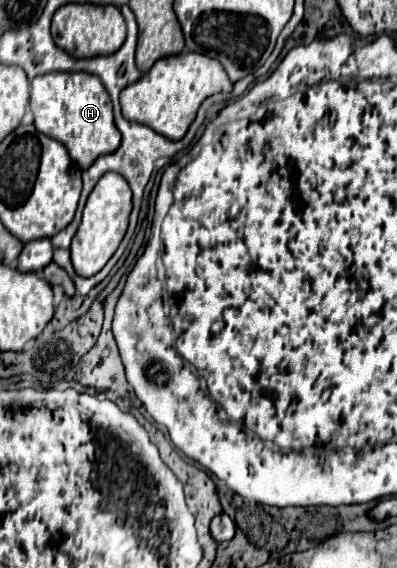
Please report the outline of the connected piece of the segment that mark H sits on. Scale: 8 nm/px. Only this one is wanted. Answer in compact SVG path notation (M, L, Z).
M86 71L38 75L32 81L30 109L34 113L36 129L64 143L80 169L88 169L100 155L112 153L120 145L122 135L114 123L112 101L98 75Z

